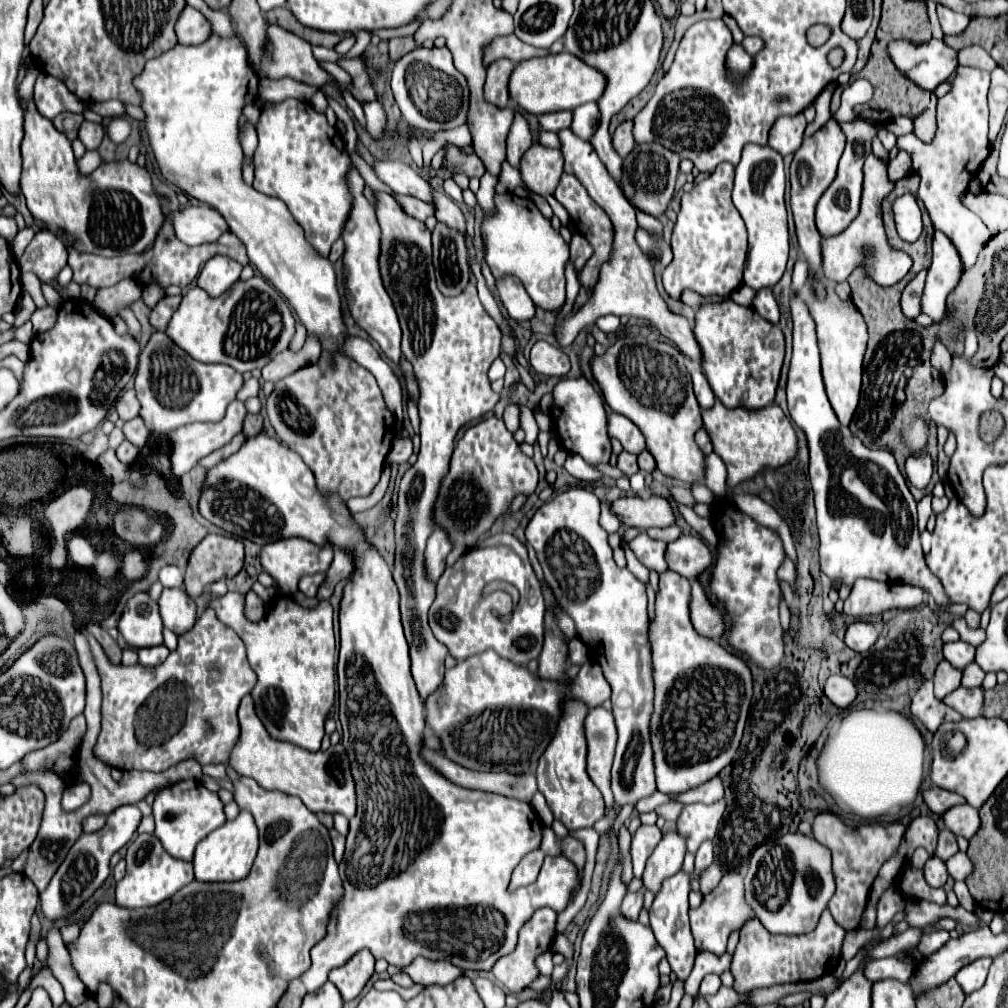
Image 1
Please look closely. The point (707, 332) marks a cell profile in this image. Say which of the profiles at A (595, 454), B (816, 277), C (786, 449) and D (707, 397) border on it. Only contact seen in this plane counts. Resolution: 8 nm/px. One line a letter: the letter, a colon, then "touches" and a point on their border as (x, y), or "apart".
A: apart
B: apart
C: touches (742, 407)
D: touches (708, 382)

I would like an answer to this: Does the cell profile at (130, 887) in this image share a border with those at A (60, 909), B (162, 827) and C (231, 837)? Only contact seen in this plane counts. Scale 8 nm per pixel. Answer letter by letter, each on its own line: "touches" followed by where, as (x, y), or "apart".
A: touches (130, 841)
B: touches (167, 851)
C: touches (193, 870)

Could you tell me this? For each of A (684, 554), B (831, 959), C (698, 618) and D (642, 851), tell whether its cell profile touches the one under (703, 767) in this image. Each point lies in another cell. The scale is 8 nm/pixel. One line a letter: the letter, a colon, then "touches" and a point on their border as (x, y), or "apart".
A: touches (679, 574)
B: apart
C: touches (691, 620)
D: apart

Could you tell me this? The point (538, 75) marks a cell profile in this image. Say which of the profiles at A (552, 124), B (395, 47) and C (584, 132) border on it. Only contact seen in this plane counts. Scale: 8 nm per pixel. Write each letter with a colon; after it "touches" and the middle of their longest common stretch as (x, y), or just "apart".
A: touches (555, 111)
B: apart
C: touches (584, 103)

